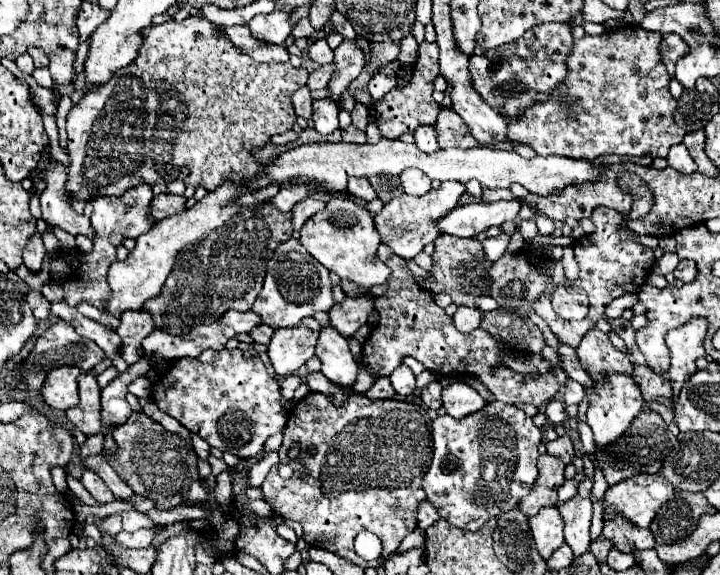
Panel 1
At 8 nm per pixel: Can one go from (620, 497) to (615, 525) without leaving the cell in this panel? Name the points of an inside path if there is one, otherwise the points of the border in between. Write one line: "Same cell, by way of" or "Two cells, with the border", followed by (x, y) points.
Two cells, with the border (603, 498), (606, 499), (606, 502), (611, 507), (615, 507), (617, 511), (620, 511), (625, 516), (625, 519), (643, 528)

